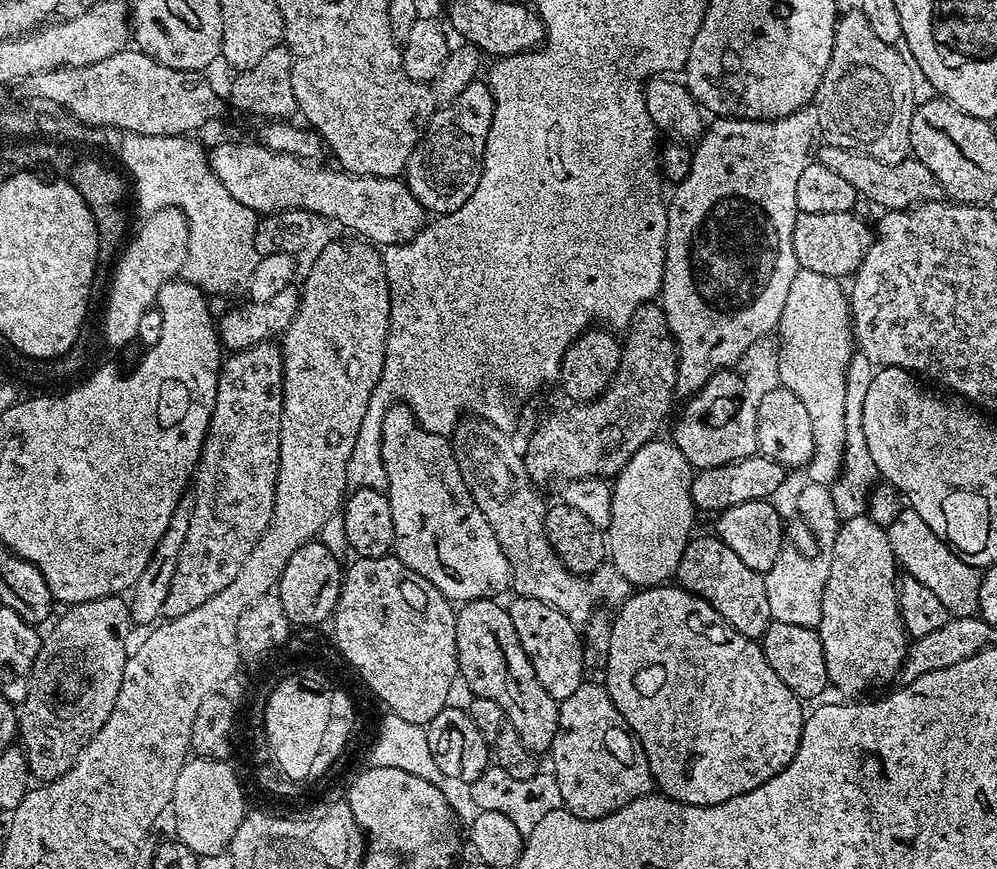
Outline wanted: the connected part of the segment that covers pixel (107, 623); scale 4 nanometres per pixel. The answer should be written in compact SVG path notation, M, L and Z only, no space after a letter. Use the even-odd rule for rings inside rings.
M123 595L103 596L73 604L55 617L56 625L40 641L40 649L30 670L28 689L24 703L18 708L18 744L23 748L31 779L36 782L57 780L72 768L76 755L102 730L114 702L118 702L118 690L122 686L122 674L130 655L128 628L132 615Z

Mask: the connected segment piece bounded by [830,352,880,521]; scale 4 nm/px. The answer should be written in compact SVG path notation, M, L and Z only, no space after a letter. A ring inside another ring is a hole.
M853 353L851 362L848 364L846 378L846 450L844 451L843 470L835 483L830 486L834 508L840 518L845 521L863 515L867 511L871 490L875 487L880 476L870 455L866 434L863 433L863 407L875 373L875 367L863 353Z

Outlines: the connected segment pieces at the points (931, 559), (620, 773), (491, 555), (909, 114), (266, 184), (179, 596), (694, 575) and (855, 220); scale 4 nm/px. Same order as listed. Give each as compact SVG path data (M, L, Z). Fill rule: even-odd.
M905 507L898 518L886 529L892 549L903 571L909 576L918 578L922 586L930 586L938 598L942 598L942 609L953 617L973 615L980 607L980 577L981 573L971 568L966 561L957 556L945 544L943 538L934 534L926 522L913 508Z
M603 683L580 684L578 690L574 690L574 694L570 694L570 698L559 701L559 705L558 730L554 734L554 742L550 749L550 757L552 756L550 772L556 777L561 790L563 807L578 818L597 820L634 802L639 796L647 796L653 791L654 781L650 762L628 725L620 717L620 711L614 706Z
M395 403L388 409L382 422L382 434L380 435L380 457L384 463L384 469L388 475L386 495L390 502L390 510L394 514L394 555L396 559L403 562L410 570L418 575L426 577L436 589L453 602L467 602L470 600L486 600L499 597L503 588L507 589L510 584L510 573L506 556L502 554L502 546L498 546L498 538L494 538L494 530L490 530L490 522L486 522L486 514L478 510L466 482L462 482L462 474L458 470L458 462L454 462L452 446L447 436L439 436L422 428L414 418L414 414L404 404Z
M864 12L843 13L836 22L832 61L824 73L822 88L822 132L828 135L827 143L878 158L883 164L903 164L912 150L912 119L918 107L915 79L905 53L880 41Z
M231 142L226 145L218 146L217 148L211 149L210 152L210 163L212 165L212 170L214 174L221 180L222 186L230 192L231 197L235 199L236 202L241 203L243 206L249 207L250 210L256 212L257 214L267 214L269 212L281 212L287 208L298 208L305 212L310 212L315 217L320 218L324 216L326 218L332 218L336 223L353 230L354 233L360 235L361 239L368 241L376 246L388 247L390 245L405 244L408 243L426 226L428 220L428 214L425 212L424 208L413 196L413 192L409 190L407 183L400 178L386 179L378 178L376 176L355 176L352 173L348 173L338 168L333 168L330 170L328 168L322 168L318 166L319 164L313 164L309 161L300 160L297 156L290 156L282 154L281 152L274 152L267 148L265 144L259 142L253 142L253 144L237 144L237 142Z
M275 343L255 344L223 357L210 426L190 488L190 527L164 606L169 620L190 614L218 590L226 590L270 522L280 469L283 385L284 356Z
M696 534L691 537L674 576L679 587L714 606L717 614L734 626L738 634L749 636L751 640L760 640L773 621L763 575L750 570L750 566L746 566L746 562L742 562L742 558L738 558L738 554L734 554L734 550L730 550L730 546L726 546L726 542L722 542L715 534Z
M800 212L794 226L794 254L800 268L837 278L851 277L859 268L874 239L873 229L852 212L806 214Z

